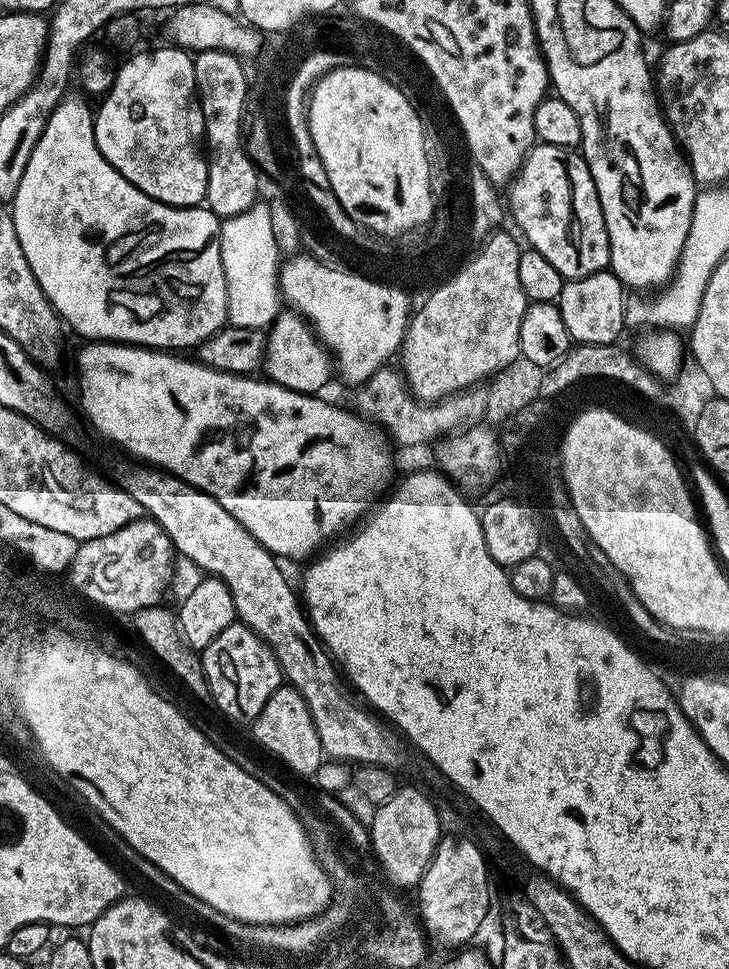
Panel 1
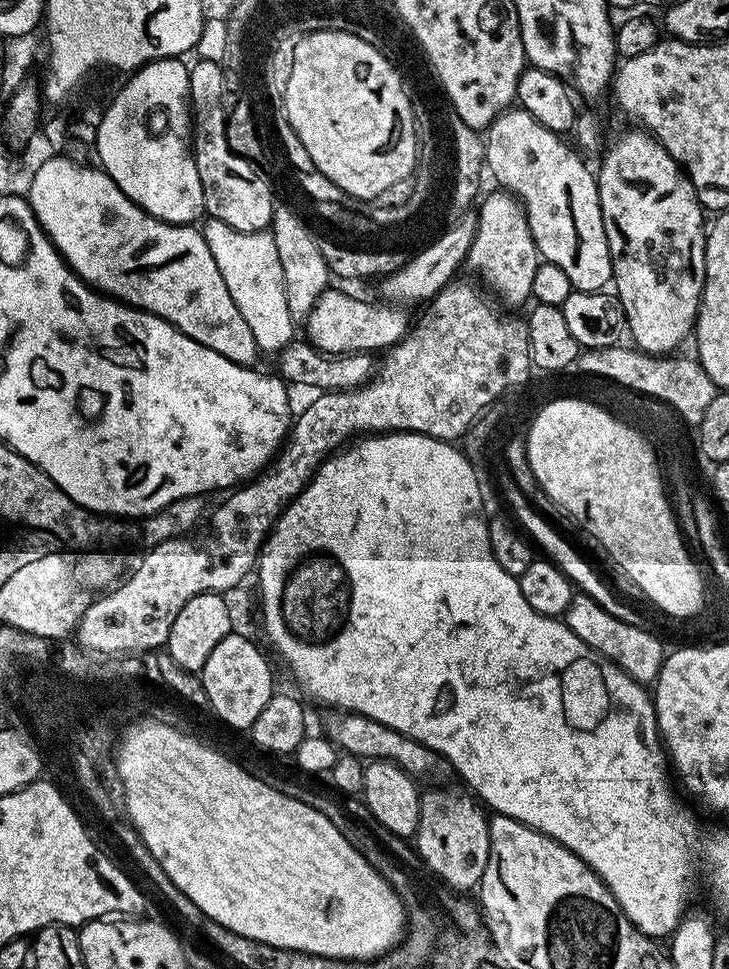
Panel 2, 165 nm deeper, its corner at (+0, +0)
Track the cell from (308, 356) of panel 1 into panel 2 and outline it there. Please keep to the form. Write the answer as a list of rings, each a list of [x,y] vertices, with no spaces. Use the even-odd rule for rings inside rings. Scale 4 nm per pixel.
[[[329,286],[308,312],[306,339],[325,356],[344,356],[347,352],[376,354],[376,351],[379,353],[389,349],[408,335],[408,316],[400,308],[403,307],[393,306],[388,302],[354,301],[336,286]]]

